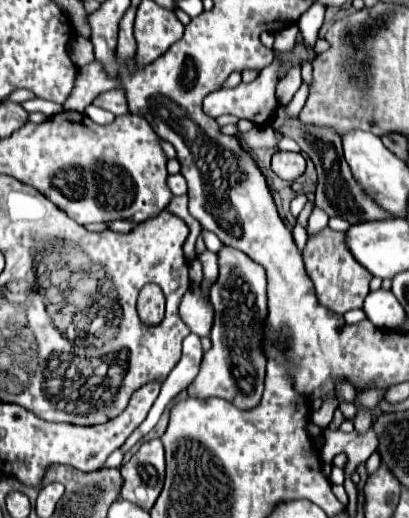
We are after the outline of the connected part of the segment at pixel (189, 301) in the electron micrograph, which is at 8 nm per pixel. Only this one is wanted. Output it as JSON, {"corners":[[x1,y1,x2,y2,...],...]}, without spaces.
{"corners":[[191,287,181,301,179,315,185,321,192,333,200,337,209,336,213,325,213,307,203,297,199,287]]}

